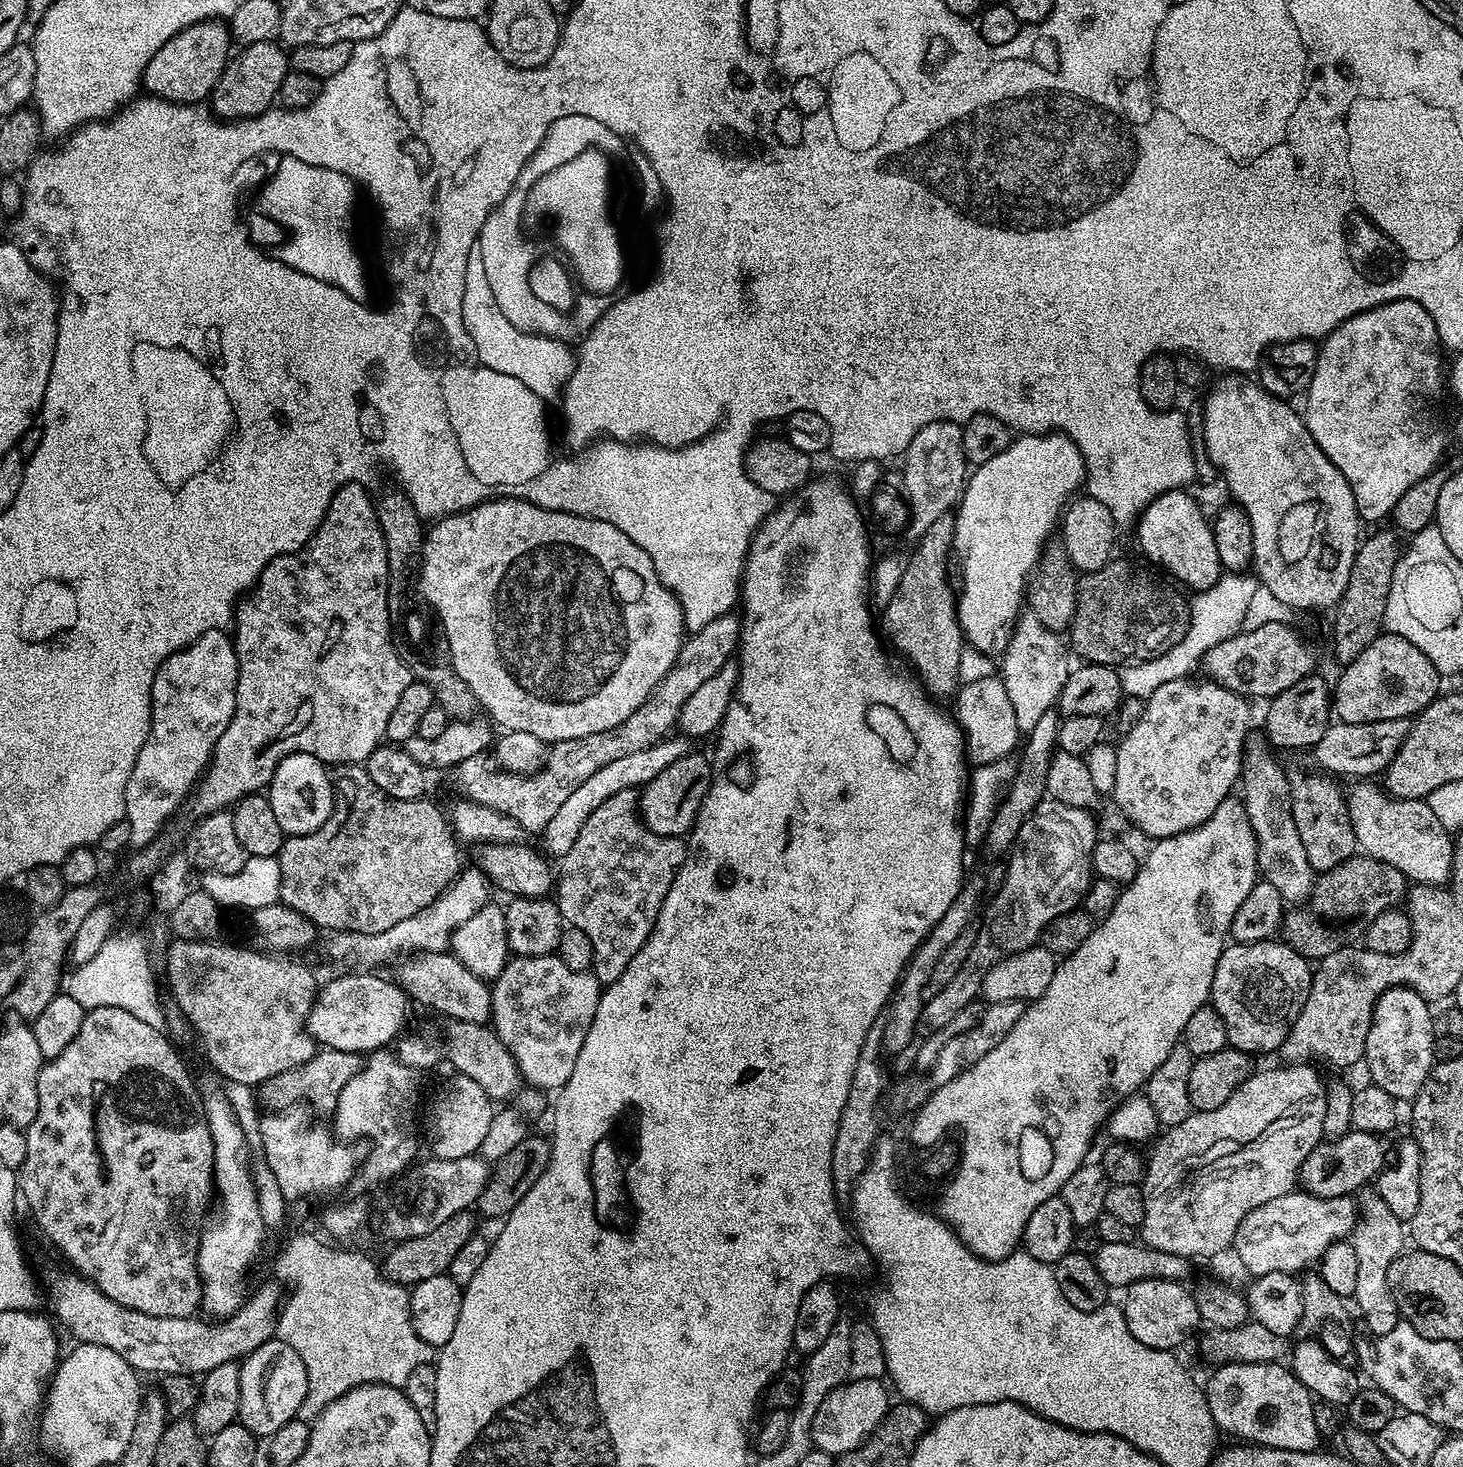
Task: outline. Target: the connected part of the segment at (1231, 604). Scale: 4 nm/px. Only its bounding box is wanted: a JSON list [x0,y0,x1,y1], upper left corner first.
[1119,574,1258,701]

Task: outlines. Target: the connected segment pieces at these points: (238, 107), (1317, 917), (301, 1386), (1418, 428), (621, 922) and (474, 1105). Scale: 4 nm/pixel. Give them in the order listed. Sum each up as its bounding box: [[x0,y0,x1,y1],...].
[[210,39,290,120],[1282,854,1410,962],[238,1338,308,1438],[1302,300,1446,521],[554,788,686,986],[422,1075,495,1160]]

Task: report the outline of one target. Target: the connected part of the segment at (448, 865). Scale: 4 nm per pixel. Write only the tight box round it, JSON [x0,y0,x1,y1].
[279,764,462,934]

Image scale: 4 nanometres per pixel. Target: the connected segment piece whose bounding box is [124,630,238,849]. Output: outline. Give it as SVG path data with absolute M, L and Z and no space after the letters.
M227 631L207 632L193 640L186 648L181 648L172 656L167 656L152 683L152 721L146 742L138 750L134 770L126 782L126 806L124 819L130 824L130 845L133 849L145 848L152 840L165 831L164 823L180 808L180 803L189 799L194 785L212 759L218 738L230 726L236 705L236 683L238 682L238 658L236 645Z

